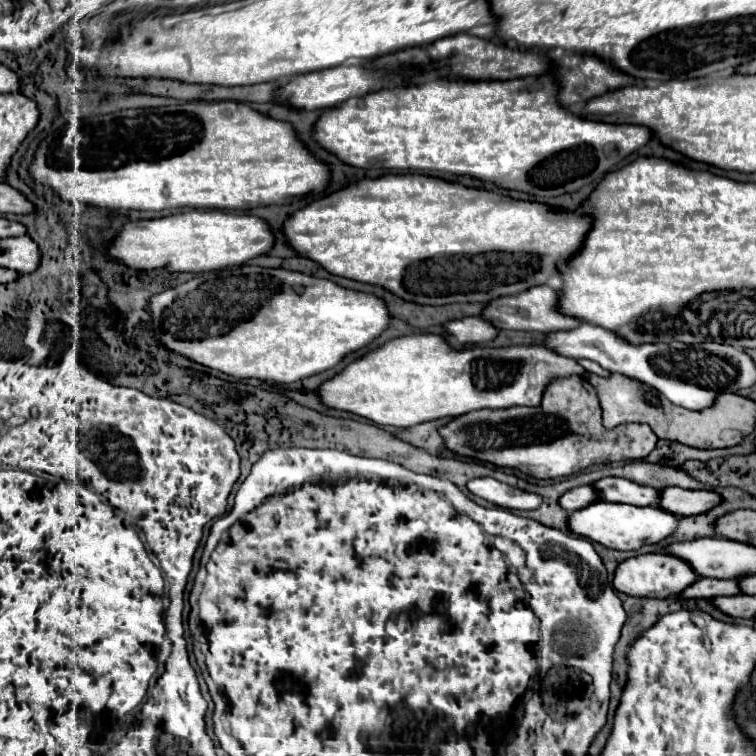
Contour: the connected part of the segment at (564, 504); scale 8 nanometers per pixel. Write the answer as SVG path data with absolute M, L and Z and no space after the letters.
M580 486L580 488L572 488L568 492L564 492L558 500L560 508L564 508L566 512L574 512L578 508L586 508L588 504L596 502L596 494L594 488L590 486Z

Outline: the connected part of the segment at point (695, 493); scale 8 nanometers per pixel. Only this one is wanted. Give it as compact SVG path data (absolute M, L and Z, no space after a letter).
M666 486L658 490L658 508L674 514L674 516L696 516L708 512L720 502L720 496L710 490L684 490Z

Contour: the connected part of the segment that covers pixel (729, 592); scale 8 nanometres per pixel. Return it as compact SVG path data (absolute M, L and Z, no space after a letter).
M698 578L694 584L690 584L686 590L680 592L678 598L682 600L710 600L716 596L736 596L738 584L736 580L702 580Z

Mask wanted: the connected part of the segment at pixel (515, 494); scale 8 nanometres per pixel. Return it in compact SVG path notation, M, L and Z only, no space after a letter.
M488 476L468 480L466 488L472 494L488 500L490 504L496 504L506 510L534 510L542 504L542 498L538 494L528 494L524 490L512 488L512 486L502 484L494 478L488 478Z

